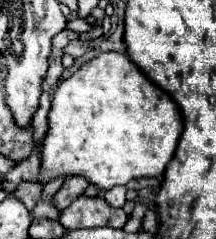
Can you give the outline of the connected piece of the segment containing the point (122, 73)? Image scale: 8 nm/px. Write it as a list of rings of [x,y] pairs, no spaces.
[[[103,52],[97,58],[85,62],[67,80],[63,80],[53,94],[47,122],[49,130],[43,140],[41,170],[37,182],[47,184],[55,178],[83,176],[89,184],[103,192],[113,186],[127,184],[133,178],[161,178],[169,160],[175,154],[183,130],[181,112],[171,96],[167,96],[165,90],[161,90],[141,70],[137,70],[129,56],[121,52]]]

